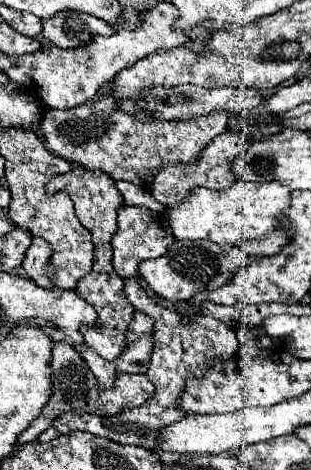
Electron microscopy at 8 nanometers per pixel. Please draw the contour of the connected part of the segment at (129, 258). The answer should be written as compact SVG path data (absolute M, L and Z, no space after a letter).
M121 207L117 213L119 213L117 217L119 229L111 239L113 269L119 277L129 279L129 277L137 277L141 261L161 257L163 253L167 253L167 247L175 241L175 237L171 233L171 227L165 223L165 217L147 207Z

